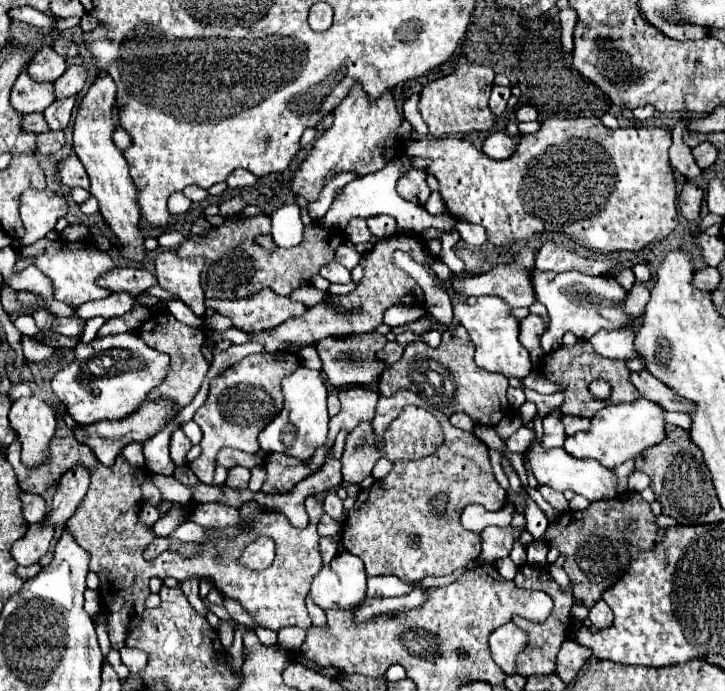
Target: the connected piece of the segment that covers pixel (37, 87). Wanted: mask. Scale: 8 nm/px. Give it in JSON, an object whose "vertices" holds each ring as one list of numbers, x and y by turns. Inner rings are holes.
{"vertices":[[27,73,27,78,17,78,10,94,12,108,20,114,42,112,54,102,54,84,36,82]]}

